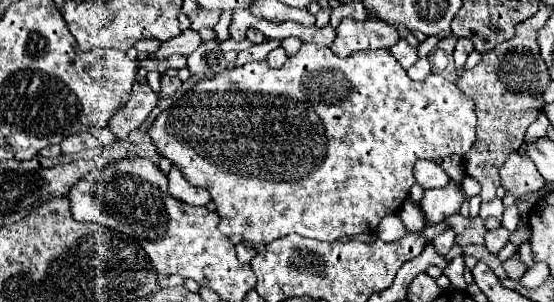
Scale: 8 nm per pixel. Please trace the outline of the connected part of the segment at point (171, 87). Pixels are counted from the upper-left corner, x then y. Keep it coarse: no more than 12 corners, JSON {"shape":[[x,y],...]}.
{"shape":[[161,77],[161,97],[181,87],[179,77]]}

